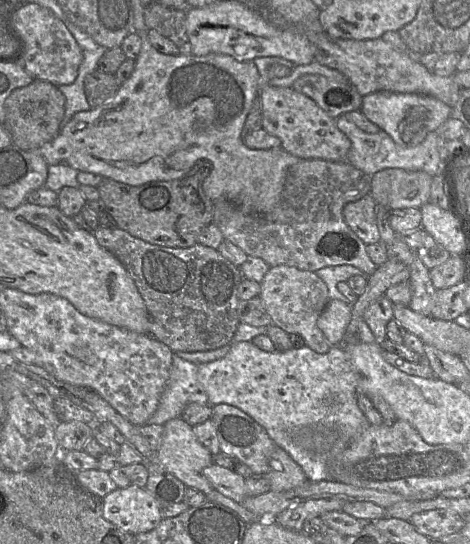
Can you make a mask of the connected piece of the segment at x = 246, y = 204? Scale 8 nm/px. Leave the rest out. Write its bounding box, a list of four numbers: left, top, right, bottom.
[39,33,309,215]

